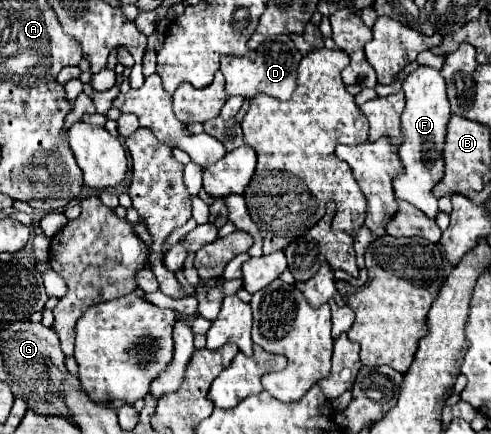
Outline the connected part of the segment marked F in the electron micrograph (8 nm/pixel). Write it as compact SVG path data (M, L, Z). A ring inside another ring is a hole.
M418 66L418 70L410 72L402 86L406 94L406 108L402 112L402 132L404 144L398 148L398 156L404 164L404 174L394 178L396 198L402 198L422 210L428 218L436 220L438 216L438 198L432 194L434 184L444 176L444 160L442 146L446 136L446 124L450 120L450 104L446 98L446 82L440 70L432 66Z

